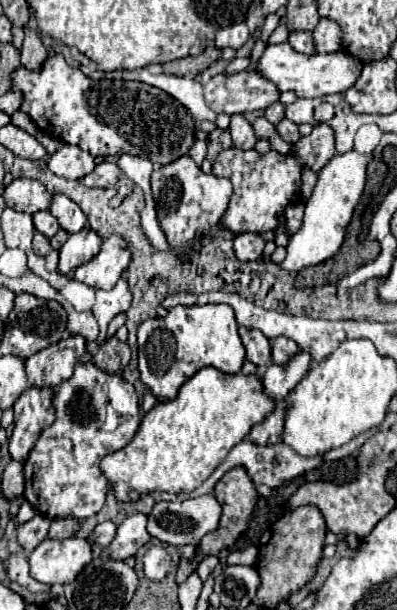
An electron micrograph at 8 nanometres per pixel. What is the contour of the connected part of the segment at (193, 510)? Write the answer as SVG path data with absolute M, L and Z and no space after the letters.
M204 494L184 502L158 502L148 516L148 532L150 536L158 538L164 544L198 546L208 532L214 532L218 528L220 514L222 514L222 506L214 498L214 494Z

